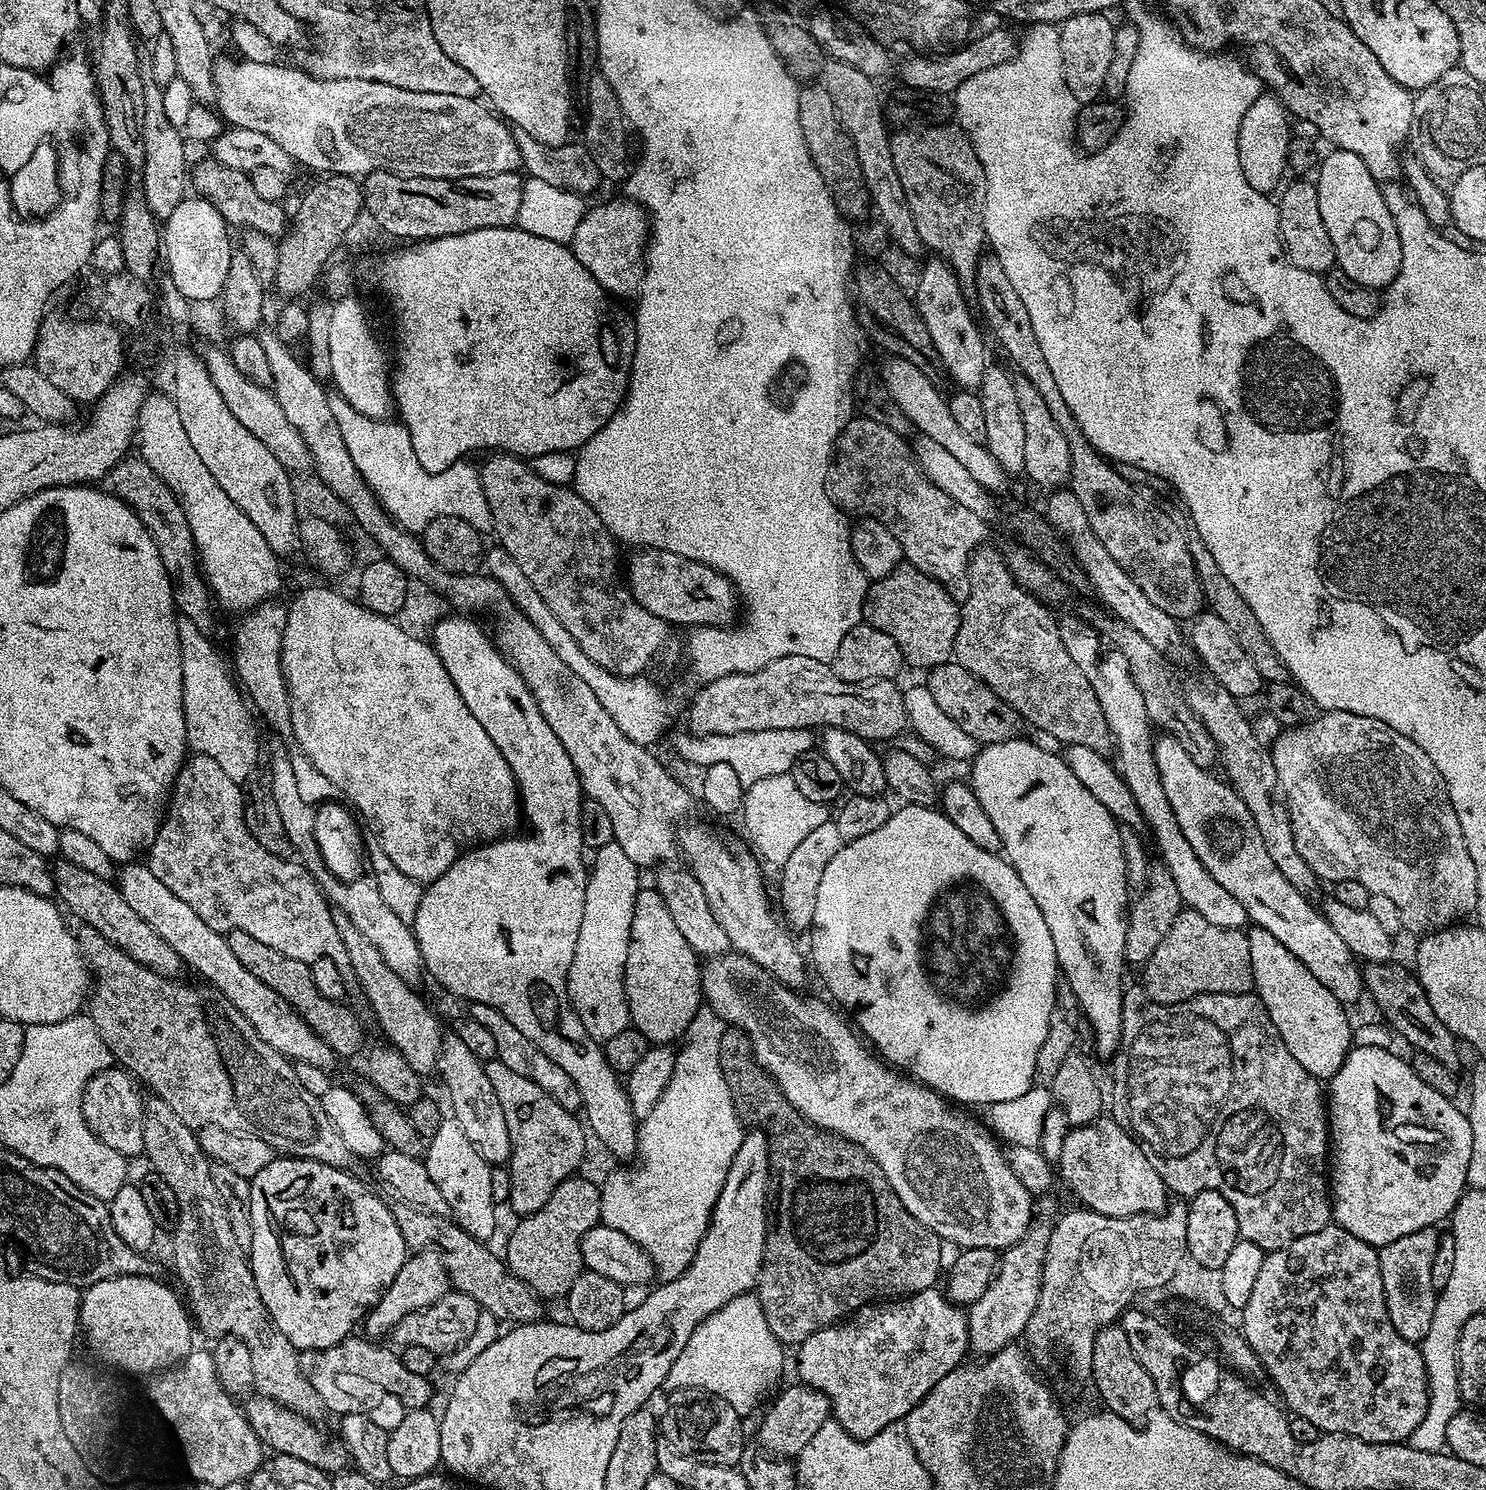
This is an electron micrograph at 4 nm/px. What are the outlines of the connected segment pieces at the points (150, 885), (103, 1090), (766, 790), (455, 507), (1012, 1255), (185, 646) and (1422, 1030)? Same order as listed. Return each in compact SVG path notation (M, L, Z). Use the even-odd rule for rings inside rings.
M128 862L121 868L124 869L115 873L114 883L122 898L126 898L130 910L139 914L162 937L166 946L174 946L174 952L183 958L189 969L193 968L202 979L209 980L204 982L232 1003L234 1010L238 1010L238 1014L242 1014L242 1018L250 1022L250 1026L256 1031L258 1038L266 1042L266 1046L278 1050L293 1062L309 1064L315 1068L328 1070L332 1063L337 1063L338 1058L330 1050L330 1046L326 1046L326 1042L322 1042L322 1038L314 1034L312 1027L293 1012L282 997L274 994L274 990L270 990L266 982L254 978L254 974L250 974L250 970L246 970L246 966L238 962L238 958L230 951L225 933L210 930L210 926L206 926L206 922L198 918L198 913L187 902L182 902L182 898L178 898L178 894L174 894L174 890L170 890L166 882L154 878L147 863Z
M113 1066L94 1074L82 1094L82 1114L90 1130L110 1150L118 1150L126 1158L140 1156L144 1151L144 1105L137 1081L125 1069Z
M789 774L762 778L762 782L747 785L743 798L743 816L744 828L748 831L747 843L757 857L765 865L779 866L786 862L786 858L790 858L791 852L800 845L802 838L806 838L806 834L810 834L810 830L822 826L822 822L830 818L830 808L827 804L810 802L810 798L806 798L806 794L794 786L794 778Z
M339 394L329 395L328 402L330 414L334 414L334 422L338 422L338 434L342 434L342 442L346 442L346 450L350 450L350 458L360 477L372 489L372 495L379 500L381 508L401 528L420 534L426 526L430 526L430 522L434 522L434 518L453 516L462 518L462 522L470 522L470 526L474 526L478 533L492 532L490 502L486 502L475 463L452 464L441 472L422 470L414 454L408 429L403 424L366 418Z
M1033 1223L1022 1239L1003 1249L998 1260L996 1276L980 1299L986 1303L986 1310L978 1310L978 1314L974 1316L974 1324L968 1324L969 1345L974 1352L978 1351L982 1356L992 1355L1010 1341L1019 1339L1027 1329L1029 1320L1037 1308L1038 1294L1041 1292L1041 1274L1050 1232L1047 1223Z
M180 620L178 642L182 650L182 706L188 746L195 755L214 758L214 762L218 762L218 766L222 766L230 778L243 782L252 772L257 771L259 765L256 764L260 760L257 721L241 689L234 683L229 665L228 668L224 665L223 658L216 653L215 646L208 639L209 635L198 630L194 622Z
M1396 963L1368 964L1362 972L1367 995L1372 995L1377 1010L1384 1015L1383 1023L1388 1023L1409 1044L1410 1049L1428 1054L1450 1069L1459 1069L1460 1052L1456 1049L1456 1037L1448 1027L1438 1022L1438 1014L1434 1014L1434 1006L1430 1006L1430 998L1426 998L1426 990L1422 990L1420 979Z

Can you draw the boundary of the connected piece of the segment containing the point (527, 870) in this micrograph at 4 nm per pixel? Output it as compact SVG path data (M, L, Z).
M468 614L445 615L437 621L436 627L431 631L430 643L436 652L437 658L442 662L442 666L446 668L446 674L450 676L450 682L454 682L458 694L462 694L462 702L466 702L466 710L470 710L470 714L474 714L474 718L478 718L482 730L486 730L486 734L490 734L490 742L494 742L494 746L498 746L502 758L506 760L514 774L520 807L526 817L526 824L528 820L528 828L532 833L529 836L509 834L501 839L485 842L464 852L454 862L454 866L450 866L450 870L446 870L446 874L442 874L442 878L438 878L421 891L416 916L410 922L411 929L416 936L418 948L424 960L425 973L429 977L433 976L450 995L457 996L460 1000L468 1000L469 1005L485 1004L486 1006L494 1006L494 1010L502 1010L502 1014L506 1014L506 1018L510 1018L510 1022L514 1022L514 1026L518 1026L518 1030L522 1030L522 1034L526 1034L526 1038L530 1038L530 1042L534 1042L534 1046L538 1046L538 1050L542 1050L542 1054L546 1054L546 1058L550 1058L550 1062L558 1062L558 1066L562 1066L562 1070L566 1070L566 1074L570 1074L570 1078L580 1095L582 1113L584 1112L585 1116L583 1116L583 1119L586 1124L586 1119L588 1119L589 1125L587 1124L587 1127L590 1132L590 1127L592 1127L593 1134L614 1155L630 1156L632 1158L636 1156L638 1118L632 1112L632 1103L628 1097L627 1087L622 1083L621 1077L610 1066L610 1062L606 1062L601 1041L590 1038L590 1034L586 1034L586 1026L582 1026L582 1022L572 1008L572 1003L568 997L568 971L570 970L570 962L574 962L574 946L578 946L578 926L582 926L582 909L586 906L586 882L589 874L589 869L586 867L586 856L584 860L586 849L582 842L582 822L580 821L580 802L582 799L580 779L574 770L574 762L570 762L570 754L566 754L566 750L562 747L562 742L558 742L554 730L550 730L550 726L546 726L546 718L542 718L542 714L538 710L538 702L534 702L534 694L530 694L526 682L518 674L516 667L497 648L495 639L489 633L487 636L484 633L483 626L476 620L479 619Z

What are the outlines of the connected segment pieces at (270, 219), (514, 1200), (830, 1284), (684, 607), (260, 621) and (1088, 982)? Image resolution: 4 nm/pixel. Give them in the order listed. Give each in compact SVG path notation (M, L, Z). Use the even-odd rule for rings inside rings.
M205 158L200 165L193 167L190 172L190 184L197 197L204 197L217 208L226 224L233 229L251 230L258 234L266 234L279 238L286 231L283 207L274 202L266 202L266 198L258 198L254 194L254 186L249 173L242 170L230 170L230 166L222 166L217 160Z
M501 1060L487 1061L484 1069L486 1078L490 1078L490 1086L494 1086L494 1094L498 1094L498 1103L506 1118L506 1130L510 1130L512 1156L506 1165L512 1183L510 1208L516 1211L517 1217L529 1216L534 1210L542 1210L556 1187L579 1169L576 1167L584 1160L585 1129L581 1121L576 1121L573 1113L558 1106L542 1086L509 1070Z
M725 1027L720 1061L741 1121L749 1129L768 1135L768 1163L774 1177L776 1216L774 1212L774 1223L769 1227L764 1247L764 1264L754 1292L766 1314L766 1322L770 1322L770 1330L781 1344L799 1346L810 1334L841 1323L862 1308L936 1288L942 1276L942 1241L902 1206L878 1162L846 1137L811 1124L785 1098L776 1079L758 1063L750 1038L741 1028Z
M641 547L626 560L626 583L632 596L650 614L662 618L669 626L685 624L691 630L701 626L724 628L738 616L738 593L718 570L670 550Z
M276 603L259 604L241 619L245 620L236 628L234 676L239 687L246 693L247 699L254 705L259 719L264 719L278 735L288 738L292 735L292 723L288 687L282 670L282 634L286 630L288 609L283 603Z
M1013 738L1006 742L997 744L983 745L977 751L974 759L971 761L972 777L970 783L974 794L978 794L978 802L982 802L982 810L990 817L990 822L994 822L998 830L998 838L1002 845L1003 855L1009 864L1014 866L1018 878L1022 878L1026 890L1034 897L1034 902L1038 902L1038 910L1042 910L1042 918L1046 918L1046 927L1050 930L1050 938L1054 938L1054 950L1056 951L1056 963L1059 971L1062 973L1062 979L1070 982L1074 989L1074 998L1082 1013L1087 1025L1091 1028L1092 1036L1095 1040L1095 1055L1111 1058L1116 1055L1120 1047L1120 1035L1122 1034L1122 998L1126 981L1124 981L1124 968L1126 961L1124 958L1124 947L1126 946L1126 930L1128 929L1128 909L1130 907L1130 889L1128 886L1128 875L1126 874L1126 858L1122 854L1122 838L1120 837L1121 825L1112 817L1112 812L1074 778L1070 771L1070 766L1066 766L1063 755L1051 752L1048 748L1043 748L1040 744L1035 744L1032 740L1020 740Z

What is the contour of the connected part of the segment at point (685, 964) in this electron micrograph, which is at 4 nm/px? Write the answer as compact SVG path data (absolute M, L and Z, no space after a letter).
M654 886L641 887L634 902L634 922L630 926L630 946L626 954L624 971L624 993L631 1027L646 1034L646 1038L653 1045L671 1045L672 1040L679 1041L690 1026L690 1022L694 1022L694 1014L698 1014L702 1006L701 967L701 961L690 946L690 942L686 942L678 926L674 926L674 918L670 918L670 910L666 910L666 902L662 902L662 894Z

